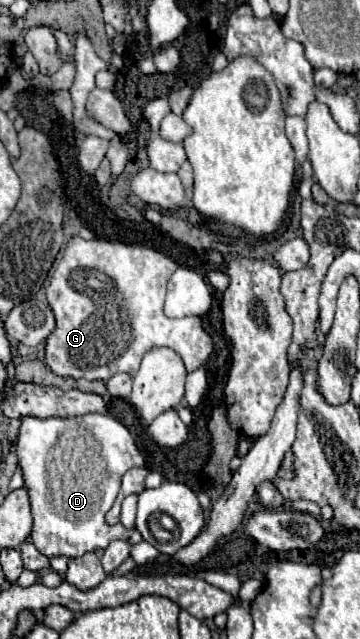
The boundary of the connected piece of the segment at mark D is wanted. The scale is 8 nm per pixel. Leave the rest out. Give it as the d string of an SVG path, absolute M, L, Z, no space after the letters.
M98 412L44 420L24 416L16 454L32 506L32 544L44 556L76 558L94 548L104 550L116 538L128 540L130 530L104 522L104 514L118 496L122 476L134 466L144 466L144 456L122 422Z

